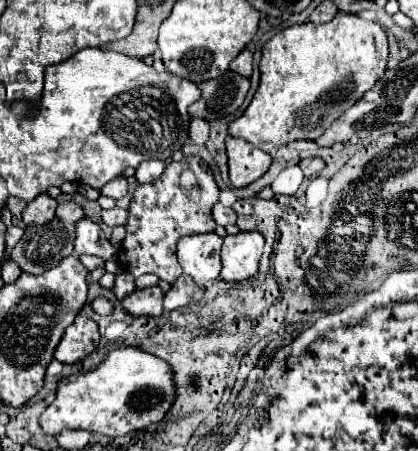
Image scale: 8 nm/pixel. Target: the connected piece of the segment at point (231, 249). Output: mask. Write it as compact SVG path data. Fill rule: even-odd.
M239 232L223 238L221 250L221 278L227 282L241 282L255 276L263 254L265 238L259 232Z

